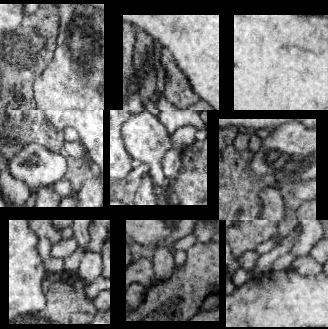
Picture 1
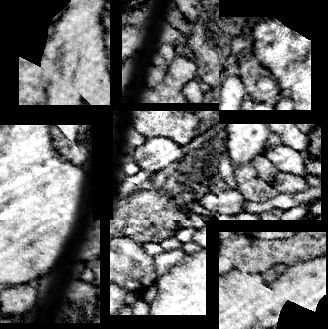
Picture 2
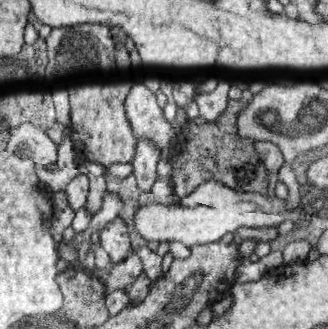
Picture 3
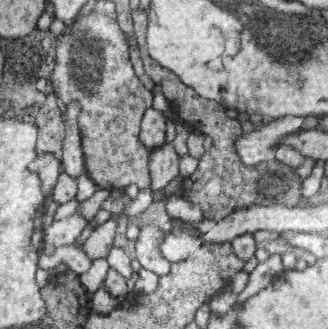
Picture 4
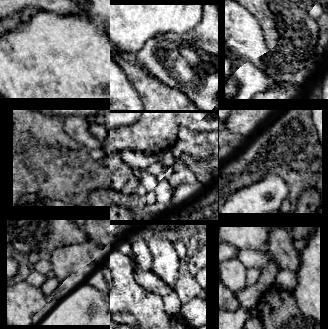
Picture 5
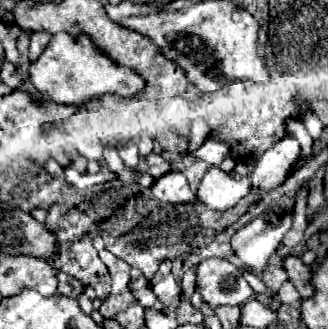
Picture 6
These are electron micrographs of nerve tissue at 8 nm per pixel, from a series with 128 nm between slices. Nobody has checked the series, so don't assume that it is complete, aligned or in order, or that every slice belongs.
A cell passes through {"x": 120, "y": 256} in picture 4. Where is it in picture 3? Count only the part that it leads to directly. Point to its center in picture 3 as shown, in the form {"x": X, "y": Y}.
{"x": 153, "y": 263}

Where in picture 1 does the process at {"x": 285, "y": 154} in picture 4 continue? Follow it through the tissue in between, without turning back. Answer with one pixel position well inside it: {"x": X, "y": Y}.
{"x": 274, "y": 210}

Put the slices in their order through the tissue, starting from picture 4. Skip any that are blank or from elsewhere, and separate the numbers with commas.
4, 3, 1, 2, 5, 6

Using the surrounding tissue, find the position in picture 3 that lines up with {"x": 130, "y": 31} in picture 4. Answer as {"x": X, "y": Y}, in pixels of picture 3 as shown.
{"x": 123, "y": 48}

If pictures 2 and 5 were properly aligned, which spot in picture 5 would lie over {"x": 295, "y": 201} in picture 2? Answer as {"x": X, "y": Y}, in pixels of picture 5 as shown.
{"x": 197, "y": 294}

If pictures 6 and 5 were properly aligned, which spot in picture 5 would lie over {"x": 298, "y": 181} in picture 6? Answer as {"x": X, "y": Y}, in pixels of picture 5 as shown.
{"x": 296, "y": 153}

